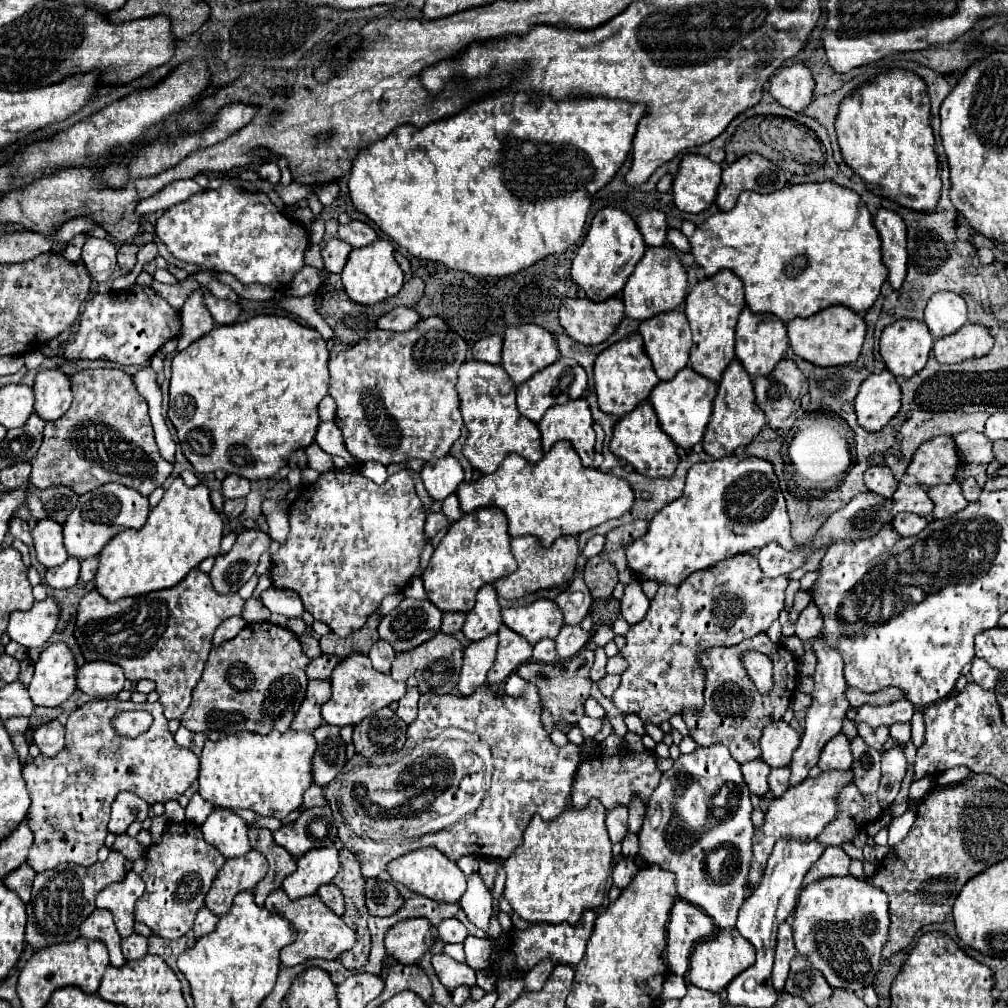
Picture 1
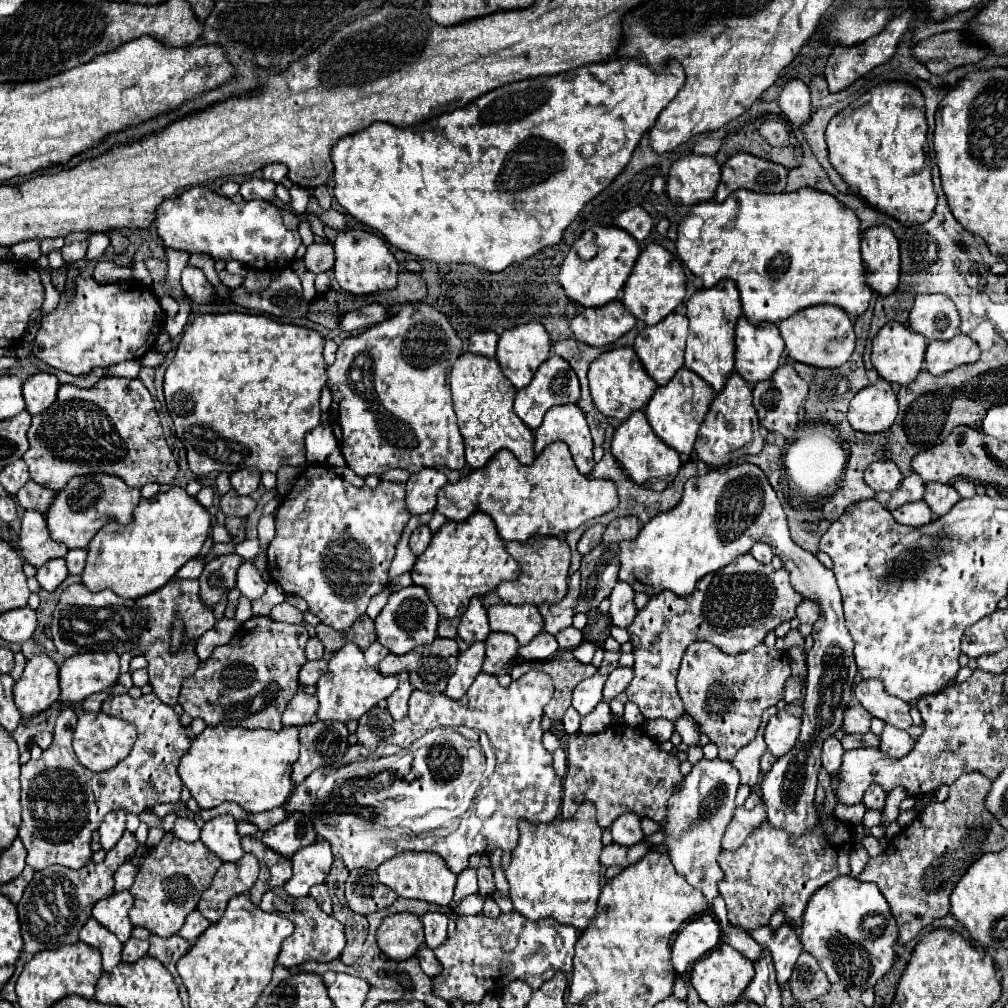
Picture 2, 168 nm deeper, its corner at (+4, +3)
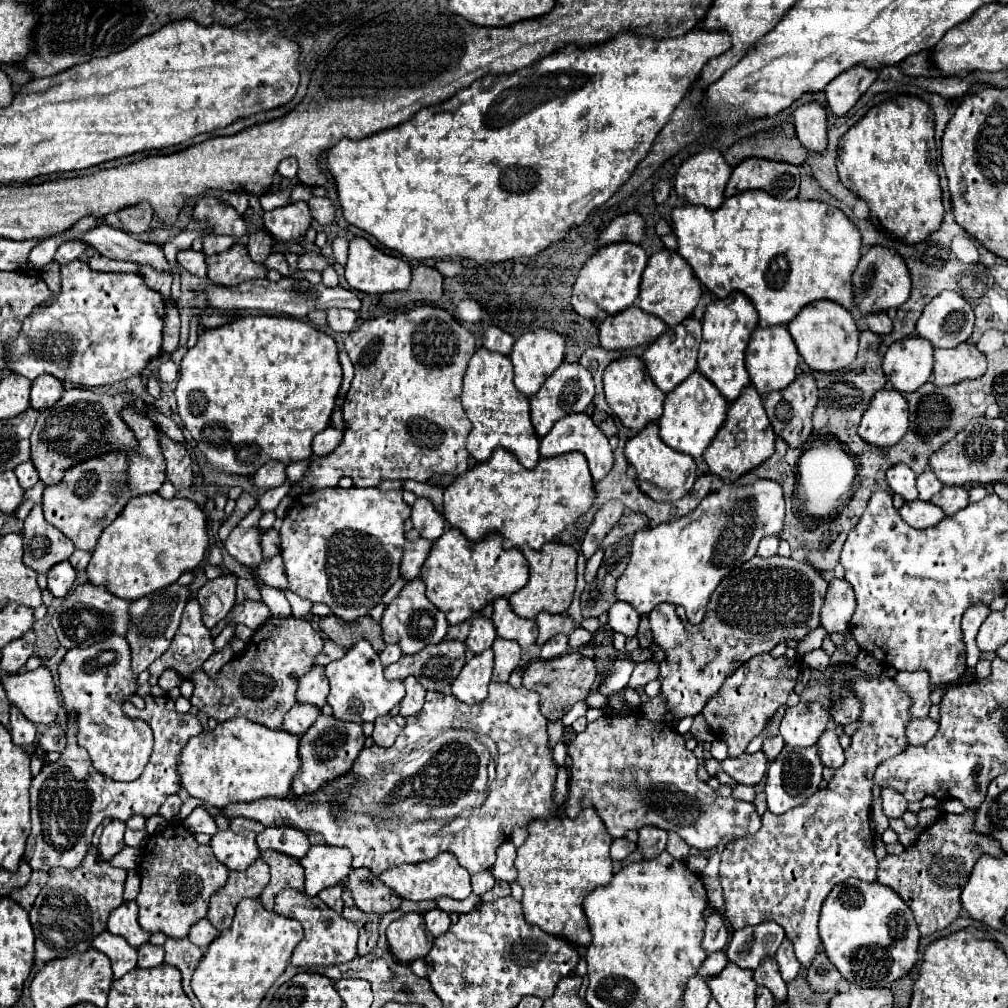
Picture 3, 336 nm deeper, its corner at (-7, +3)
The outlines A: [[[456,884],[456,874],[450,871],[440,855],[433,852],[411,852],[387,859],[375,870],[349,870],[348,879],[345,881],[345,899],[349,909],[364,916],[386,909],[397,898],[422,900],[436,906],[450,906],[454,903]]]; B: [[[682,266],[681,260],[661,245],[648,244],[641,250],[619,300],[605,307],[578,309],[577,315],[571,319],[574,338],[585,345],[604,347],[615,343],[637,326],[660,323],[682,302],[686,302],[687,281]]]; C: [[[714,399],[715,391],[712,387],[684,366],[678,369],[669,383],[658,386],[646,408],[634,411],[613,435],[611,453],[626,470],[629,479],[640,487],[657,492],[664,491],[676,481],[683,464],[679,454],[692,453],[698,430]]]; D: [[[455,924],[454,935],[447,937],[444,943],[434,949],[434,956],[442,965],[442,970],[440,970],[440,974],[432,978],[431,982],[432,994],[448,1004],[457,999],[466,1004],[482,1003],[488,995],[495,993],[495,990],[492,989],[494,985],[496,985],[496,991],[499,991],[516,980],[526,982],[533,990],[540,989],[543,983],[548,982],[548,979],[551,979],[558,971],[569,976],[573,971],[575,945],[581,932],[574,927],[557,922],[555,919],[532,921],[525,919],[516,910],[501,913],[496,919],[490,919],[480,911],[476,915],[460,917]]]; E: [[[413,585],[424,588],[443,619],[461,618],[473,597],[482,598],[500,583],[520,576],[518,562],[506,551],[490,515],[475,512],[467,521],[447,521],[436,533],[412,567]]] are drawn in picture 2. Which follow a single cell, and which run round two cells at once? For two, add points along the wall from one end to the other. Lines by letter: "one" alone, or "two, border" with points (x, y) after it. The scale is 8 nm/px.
A: two, border (375, 869), (377, 878), (397, 897)
B: two, border (620, 299), (620, 302), (640, 324)
C: two, border (644, 409), (645, 417), (651, 429), (678, 454)
D: one
E: one

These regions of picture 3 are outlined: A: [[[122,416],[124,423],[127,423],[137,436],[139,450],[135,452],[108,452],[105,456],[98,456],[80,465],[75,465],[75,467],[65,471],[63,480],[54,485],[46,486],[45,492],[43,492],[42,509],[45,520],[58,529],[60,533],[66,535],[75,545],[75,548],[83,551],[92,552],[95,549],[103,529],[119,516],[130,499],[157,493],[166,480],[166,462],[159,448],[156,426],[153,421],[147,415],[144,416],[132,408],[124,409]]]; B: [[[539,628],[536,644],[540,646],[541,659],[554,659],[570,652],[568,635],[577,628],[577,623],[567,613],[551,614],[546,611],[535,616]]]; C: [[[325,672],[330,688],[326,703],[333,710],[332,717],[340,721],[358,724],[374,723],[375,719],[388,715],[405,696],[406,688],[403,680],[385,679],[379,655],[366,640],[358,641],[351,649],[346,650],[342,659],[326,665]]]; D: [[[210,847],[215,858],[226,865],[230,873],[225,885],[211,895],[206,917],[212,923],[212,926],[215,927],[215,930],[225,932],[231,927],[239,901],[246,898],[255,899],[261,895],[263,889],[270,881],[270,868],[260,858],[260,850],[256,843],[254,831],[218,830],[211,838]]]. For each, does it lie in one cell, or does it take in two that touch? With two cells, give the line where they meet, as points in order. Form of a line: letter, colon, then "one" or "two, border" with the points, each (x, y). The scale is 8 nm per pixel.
A: one
B: two, border (567, 636), (563, 633), (554, 634), (540, 646)
C: one
D: two, border (259, 858), (257, 857), (243, 870), (230, 871)

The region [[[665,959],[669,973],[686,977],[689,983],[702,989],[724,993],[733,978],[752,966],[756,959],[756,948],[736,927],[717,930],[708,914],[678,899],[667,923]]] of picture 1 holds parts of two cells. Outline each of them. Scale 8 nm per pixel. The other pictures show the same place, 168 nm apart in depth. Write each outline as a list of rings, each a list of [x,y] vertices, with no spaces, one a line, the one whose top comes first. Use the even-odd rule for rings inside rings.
[[[678,899],[671,909],[666,932],[665,959],[669,973],[686,977],[694,947],[717,931],[708,914]]]
[[[736,927],[729,930],[717,930],[714,935],[705,938],[694,947],[686,978],[689,983],[702,989],[724,993],[729,982],[732,982],[732,979],[739,976],[743,970],[752,966],[755,959],[756,948],[744,938],[743,934],[740,934]]]

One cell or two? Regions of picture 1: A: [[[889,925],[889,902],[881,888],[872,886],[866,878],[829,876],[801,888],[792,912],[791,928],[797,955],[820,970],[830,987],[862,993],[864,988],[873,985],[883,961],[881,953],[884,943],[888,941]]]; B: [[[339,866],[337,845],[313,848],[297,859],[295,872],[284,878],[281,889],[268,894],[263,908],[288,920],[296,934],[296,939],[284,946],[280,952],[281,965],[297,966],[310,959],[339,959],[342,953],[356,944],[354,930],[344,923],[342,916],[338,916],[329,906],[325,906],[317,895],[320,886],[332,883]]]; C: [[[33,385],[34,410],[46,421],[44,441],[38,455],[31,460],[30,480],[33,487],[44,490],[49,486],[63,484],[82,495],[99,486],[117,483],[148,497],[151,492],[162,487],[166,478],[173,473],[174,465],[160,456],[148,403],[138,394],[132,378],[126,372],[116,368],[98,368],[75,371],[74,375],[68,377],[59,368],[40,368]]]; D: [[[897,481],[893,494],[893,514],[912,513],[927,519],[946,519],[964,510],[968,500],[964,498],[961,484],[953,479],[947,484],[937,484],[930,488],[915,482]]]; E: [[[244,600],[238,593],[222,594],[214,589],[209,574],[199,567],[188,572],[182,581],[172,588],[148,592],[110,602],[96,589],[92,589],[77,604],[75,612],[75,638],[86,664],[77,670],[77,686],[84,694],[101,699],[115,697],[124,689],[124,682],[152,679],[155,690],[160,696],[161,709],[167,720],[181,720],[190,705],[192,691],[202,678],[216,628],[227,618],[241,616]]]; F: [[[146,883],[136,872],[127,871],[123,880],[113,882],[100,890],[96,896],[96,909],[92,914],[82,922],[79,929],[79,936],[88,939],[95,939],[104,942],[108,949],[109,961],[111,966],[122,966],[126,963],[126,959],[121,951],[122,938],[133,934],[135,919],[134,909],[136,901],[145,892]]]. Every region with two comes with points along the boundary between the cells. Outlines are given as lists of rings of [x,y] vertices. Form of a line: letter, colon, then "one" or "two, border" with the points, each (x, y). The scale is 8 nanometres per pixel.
A: one
B: two, border (281, 889), (292, 898), (316, 894)
C: two, border (70, 377), (72, 400), (69, 408), (60, 417), (46, 421)
D: two, border (927, 488), (927, 494), (933, 504), (930, 518)
E: two, border (87, 661), (98, 659), (116, 663), (123, 670), (123, 674), (127, 678)
F: two, border (96, 907), (105, 907), (110, 912), (121, 938)

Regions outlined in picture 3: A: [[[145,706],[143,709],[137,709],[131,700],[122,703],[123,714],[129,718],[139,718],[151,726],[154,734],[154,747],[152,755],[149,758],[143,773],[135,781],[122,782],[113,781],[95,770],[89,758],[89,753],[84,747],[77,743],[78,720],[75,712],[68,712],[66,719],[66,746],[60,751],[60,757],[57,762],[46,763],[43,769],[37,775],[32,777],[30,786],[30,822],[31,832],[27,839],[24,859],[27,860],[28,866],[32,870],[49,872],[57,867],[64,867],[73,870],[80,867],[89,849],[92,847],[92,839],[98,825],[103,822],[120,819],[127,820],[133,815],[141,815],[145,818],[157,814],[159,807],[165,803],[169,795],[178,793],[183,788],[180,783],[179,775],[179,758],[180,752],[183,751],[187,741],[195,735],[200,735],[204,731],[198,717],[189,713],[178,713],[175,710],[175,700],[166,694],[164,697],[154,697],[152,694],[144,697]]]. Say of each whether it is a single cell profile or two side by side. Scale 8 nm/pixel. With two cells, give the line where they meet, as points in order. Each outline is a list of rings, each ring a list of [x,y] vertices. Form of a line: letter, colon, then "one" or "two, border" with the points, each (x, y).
A: one

